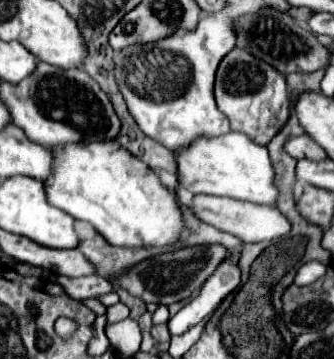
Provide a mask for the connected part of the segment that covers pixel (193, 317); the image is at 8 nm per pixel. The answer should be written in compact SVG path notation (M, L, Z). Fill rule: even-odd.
M221 262L219 268L213 272L213 276L205 282L199 296L193 298L189 304L185 304L175 316L169 318L167 328L171 336L181 336L191 326L199 324L205 316L209 316L219 302L229 296L239 286L239 268L227 262Z

